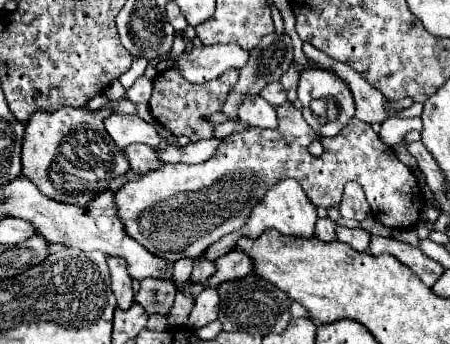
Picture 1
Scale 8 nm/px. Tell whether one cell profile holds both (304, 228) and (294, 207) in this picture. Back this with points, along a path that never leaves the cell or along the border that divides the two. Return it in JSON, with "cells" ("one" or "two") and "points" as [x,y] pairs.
{"cells":"one","points":[[298,218]]}

